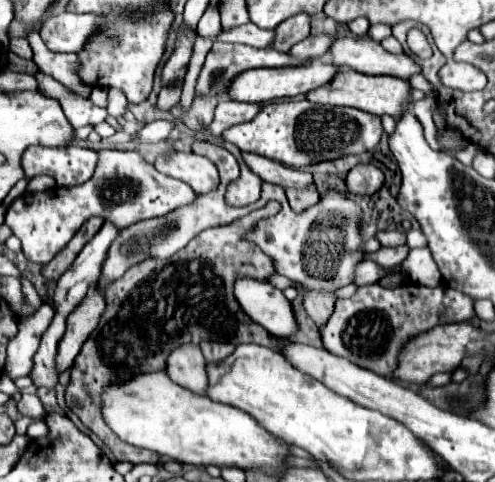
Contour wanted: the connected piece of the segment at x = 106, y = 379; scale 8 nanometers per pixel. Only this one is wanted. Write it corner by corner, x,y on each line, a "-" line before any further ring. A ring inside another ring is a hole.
252,211
228,225
210,227
194,237
182,251
172,255
172,259
162,261
150,257
132,265
116,283
112,281
106,285
106,311
100,317
96,335
92,333
86,339
74,361
72,379
66,387
66,403
80,421
104,441
116,461
158,465
160,457
148,449
136,449
124,443
104,423
100,417
104,387
126,383
138,373
164,371
170,351
186,343
200,345
202,339
234,345
258,343
278,353
288,345
288,339
282,343
282,339
272,337
264,327
252,323
234,297
236,279
250,277
268,281
276,273
272,259
268,259
256,243
246,239
246,233
254,231
260,219
264,219
264,211

